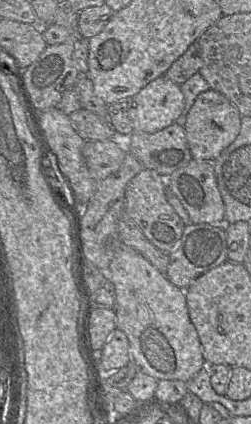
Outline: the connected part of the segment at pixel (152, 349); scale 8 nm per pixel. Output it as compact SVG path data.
M126 251L117 258L110 269L110 283L115 291L114 317L116 330L121 331L127 338L132 356L132 364L138 367L139 375L149 375L157 380L157 382L177 382L189 384L189 381L199 372L207 370L207 362L204 356L202 341L194 323L192 322L186 300L186 294L183 290L179 290L169 283L159 270L152 267L143 257L133 251Z

